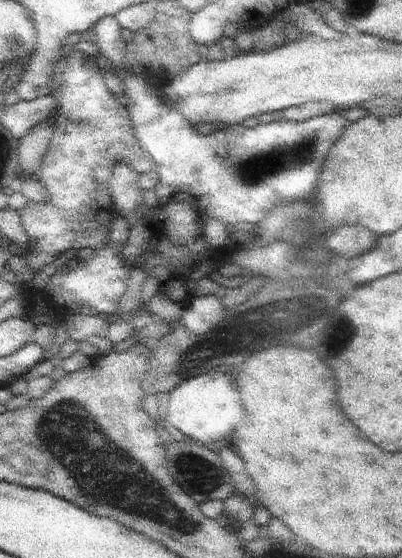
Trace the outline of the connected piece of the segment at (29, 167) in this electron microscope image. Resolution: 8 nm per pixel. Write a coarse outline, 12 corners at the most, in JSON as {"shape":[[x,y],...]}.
{"shape":[[52,118],[19,140],[18,175],[38,178],[50,146]]}

